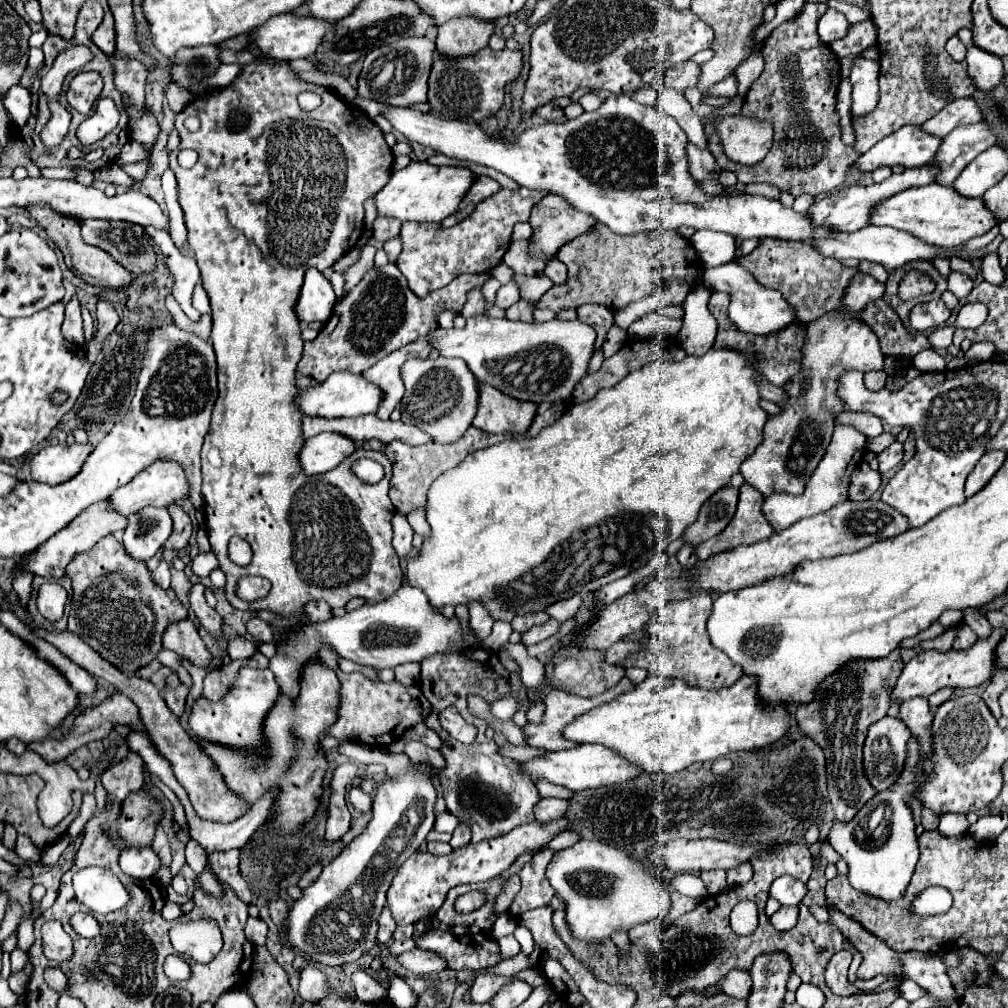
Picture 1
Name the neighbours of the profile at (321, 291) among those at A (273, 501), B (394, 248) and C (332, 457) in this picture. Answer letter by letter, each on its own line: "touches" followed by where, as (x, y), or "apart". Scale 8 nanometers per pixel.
A: touches (299, 293)
B: apart
C: apart

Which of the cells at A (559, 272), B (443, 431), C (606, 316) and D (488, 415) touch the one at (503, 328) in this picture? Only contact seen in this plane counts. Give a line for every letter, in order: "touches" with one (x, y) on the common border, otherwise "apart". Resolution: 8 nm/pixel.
A: apart
B: touches (464, 361)
C: touches (590, 327)
D: touches (505, 393)

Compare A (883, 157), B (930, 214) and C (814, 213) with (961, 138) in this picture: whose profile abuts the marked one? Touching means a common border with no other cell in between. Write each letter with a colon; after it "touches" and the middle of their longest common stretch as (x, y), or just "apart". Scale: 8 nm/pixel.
A: touches (936, 151)
B: touches (942, 185)
C: touches (935, 171)

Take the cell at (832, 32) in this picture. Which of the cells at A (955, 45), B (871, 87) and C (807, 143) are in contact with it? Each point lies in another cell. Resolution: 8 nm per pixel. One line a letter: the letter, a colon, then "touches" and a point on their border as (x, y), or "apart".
A: apart
B: apart
C: touches (817, 29)

